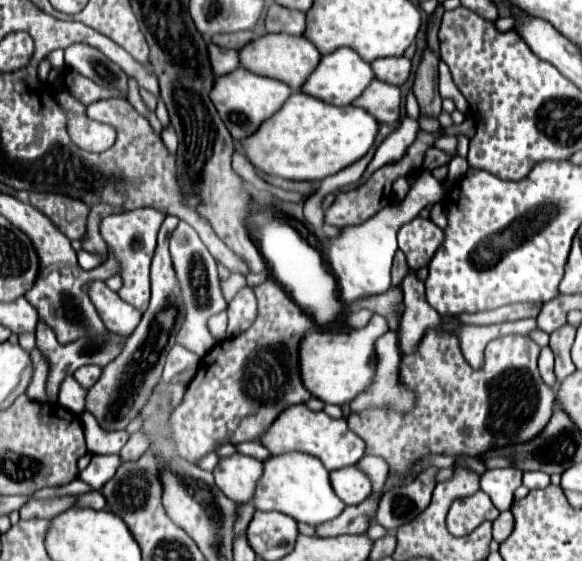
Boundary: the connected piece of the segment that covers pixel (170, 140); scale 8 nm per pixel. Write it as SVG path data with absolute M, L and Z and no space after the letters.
M169 125L167 129L163 129L163 143L165 143L165 147L167 147L167 151L173 155L175 151L177 151L177 135L175 135L175 131L173 131L173 127Z

